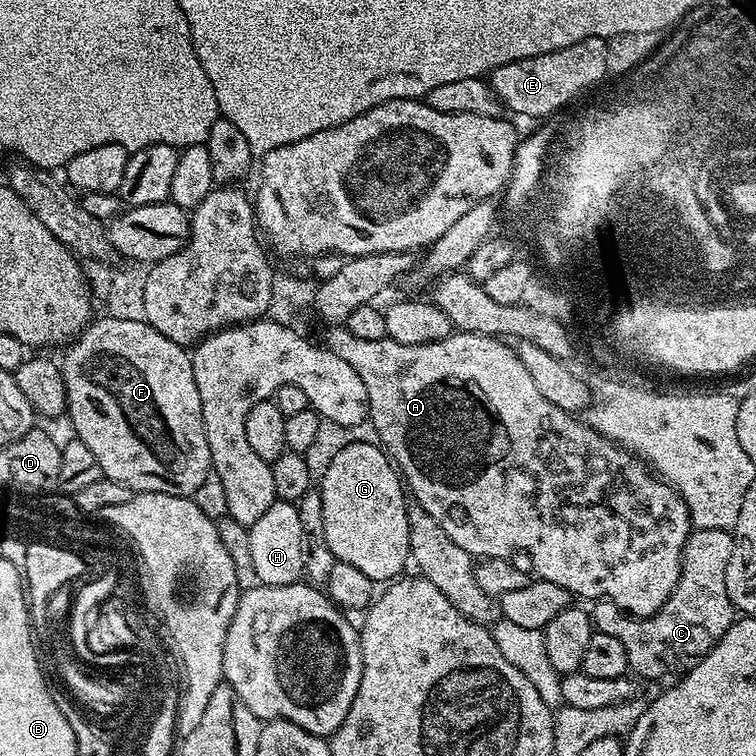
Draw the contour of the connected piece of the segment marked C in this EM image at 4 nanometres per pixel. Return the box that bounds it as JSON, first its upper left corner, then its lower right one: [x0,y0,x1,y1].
[590,529,738,680]

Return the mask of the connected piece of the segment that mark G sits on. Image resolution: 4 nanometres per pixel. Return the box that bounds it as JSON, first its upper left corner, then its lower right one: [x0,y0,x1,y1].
[318,442,410,582]

